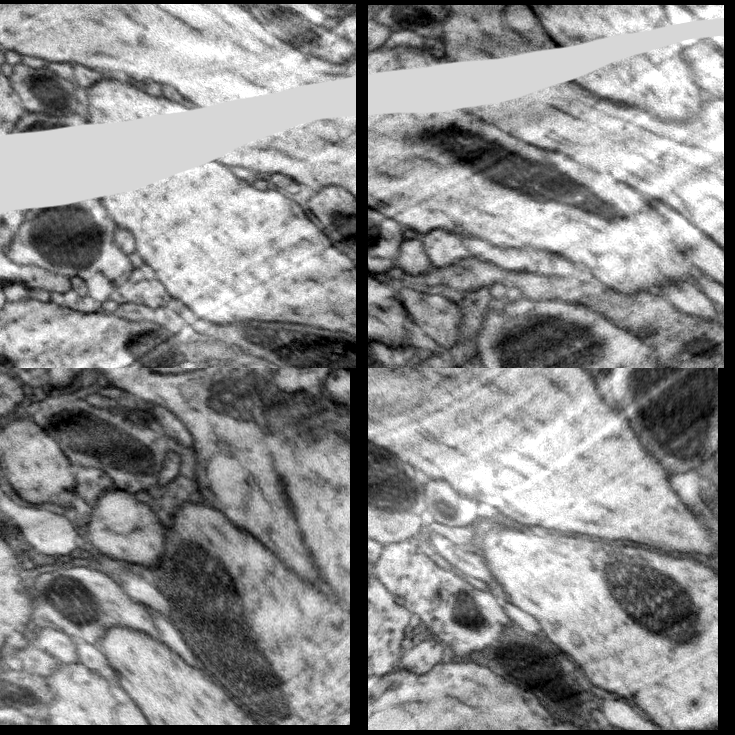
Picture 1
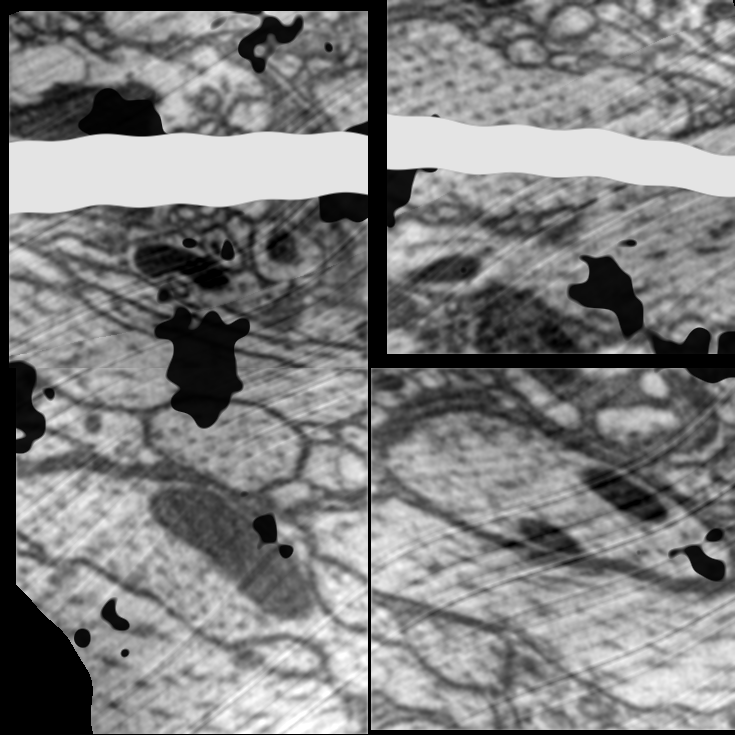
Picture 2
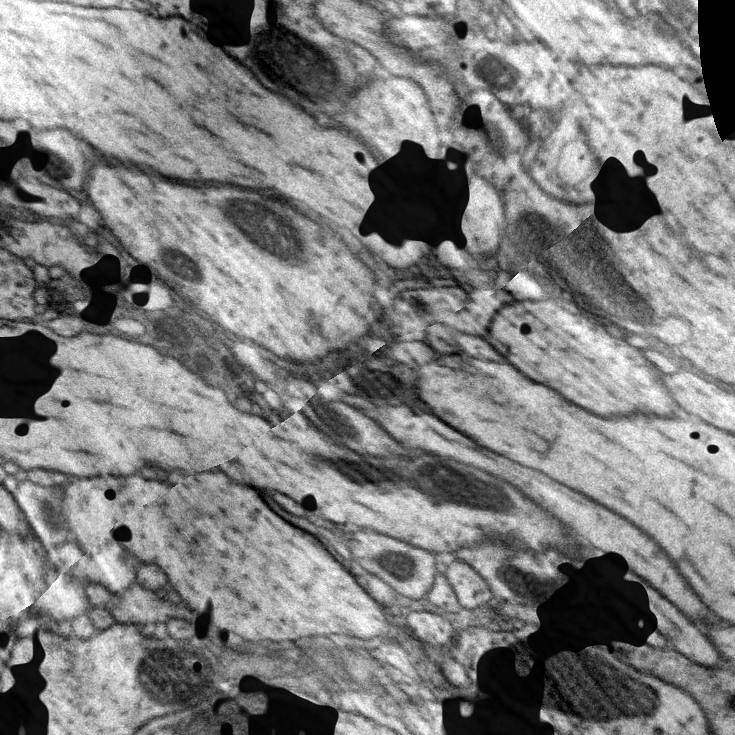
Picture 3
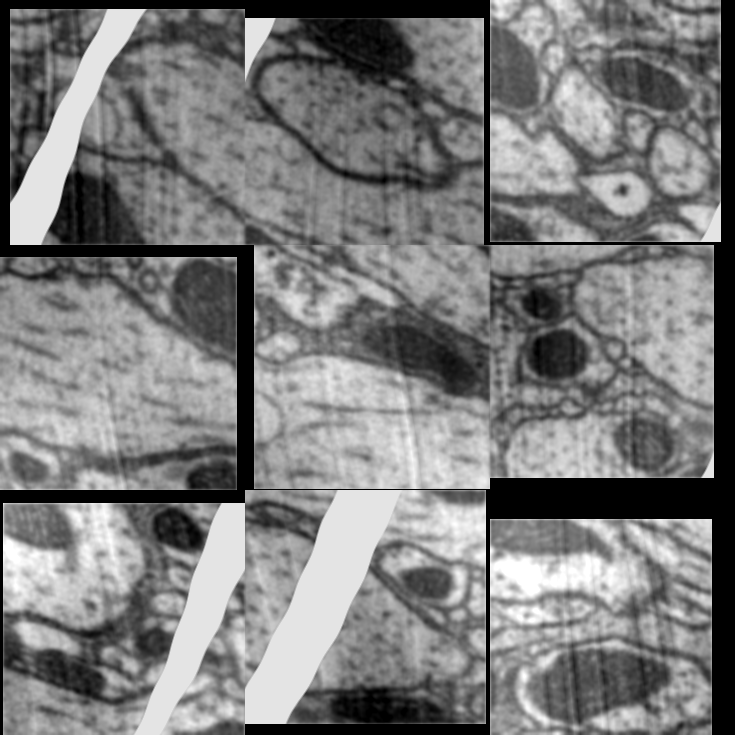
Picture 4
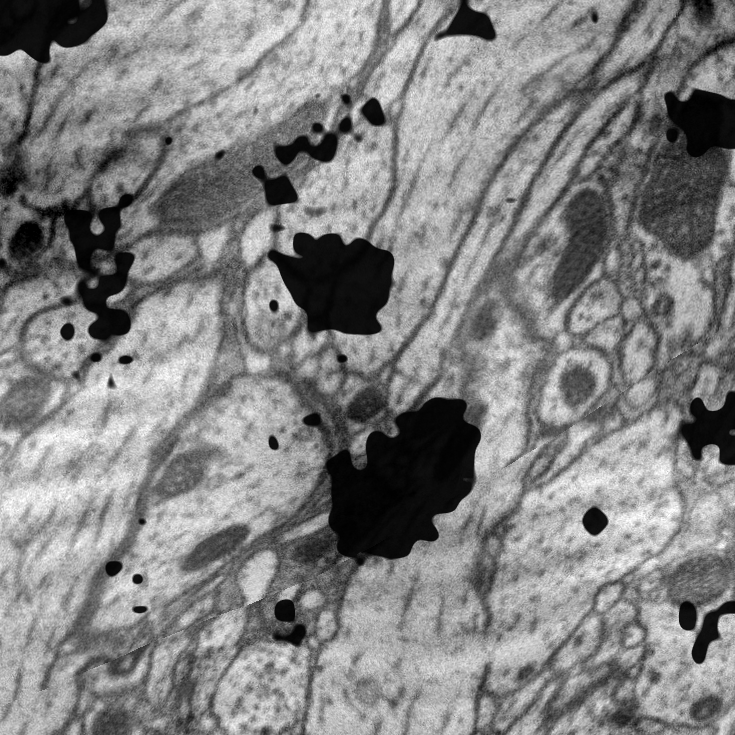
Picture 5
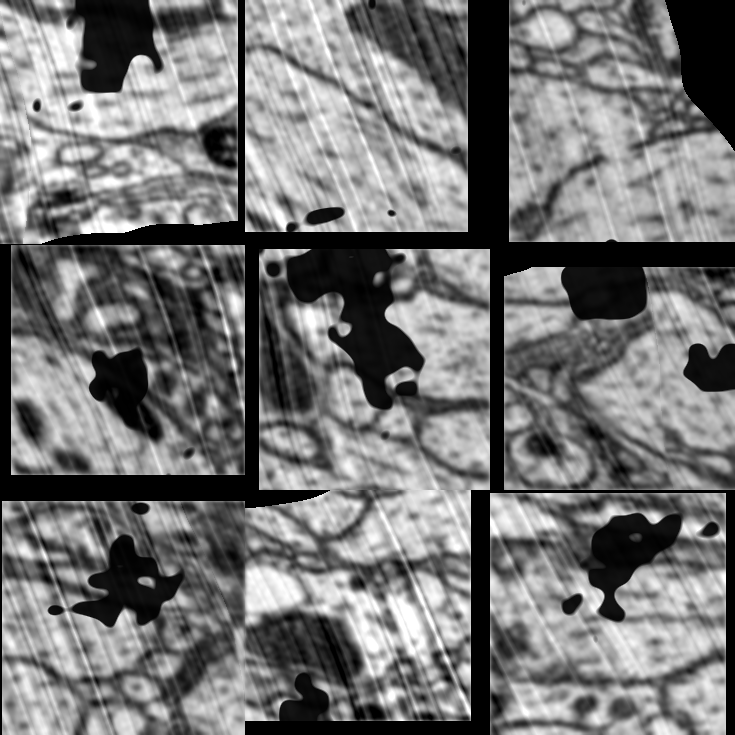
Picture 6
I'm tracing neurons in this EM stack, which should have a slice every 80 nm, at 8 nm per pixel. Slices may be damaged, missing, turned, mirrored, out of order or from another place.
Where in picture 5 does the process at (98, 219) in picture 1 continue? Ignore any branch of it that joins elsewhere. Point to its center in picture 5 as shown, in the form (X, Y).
(579, 647)

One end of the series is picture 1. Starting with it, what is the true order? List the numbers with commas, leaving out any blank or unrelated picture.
1, 4, 3, 5, 2, 6

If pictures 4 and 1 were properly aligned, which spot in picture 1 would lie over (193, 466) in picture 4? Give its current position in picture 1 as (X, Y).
(605, 551)

